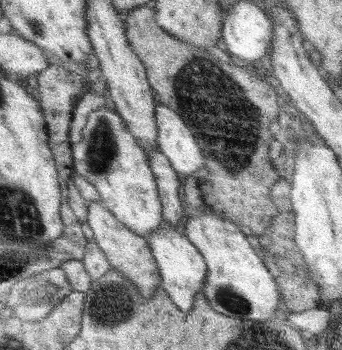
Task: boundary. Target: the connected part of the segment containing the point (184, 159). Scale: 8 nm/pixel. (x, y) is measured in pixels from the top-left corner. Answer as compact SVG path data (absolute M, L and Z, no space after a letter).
M156 104L157 146L179 174L190 177L204 164L202 150L188 126L170 108Z

